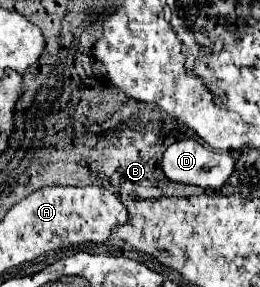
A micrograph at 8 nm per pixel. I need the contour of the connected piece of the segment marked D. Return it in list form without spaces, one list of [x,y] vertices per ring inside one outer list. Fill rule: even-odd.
[[[183,139],[183,141],[175,141],[171,147],[167,147],[161,167],[163,167],[163,173],[175,183],[187,183],[187,185],[197,185],[197,187],[209,189],[209,191],[217,191],[229,179],[229,175],[235,171],[235,159],[229,157],[227,153],[211,151],[207,145],[203,145],[195,139]]]

